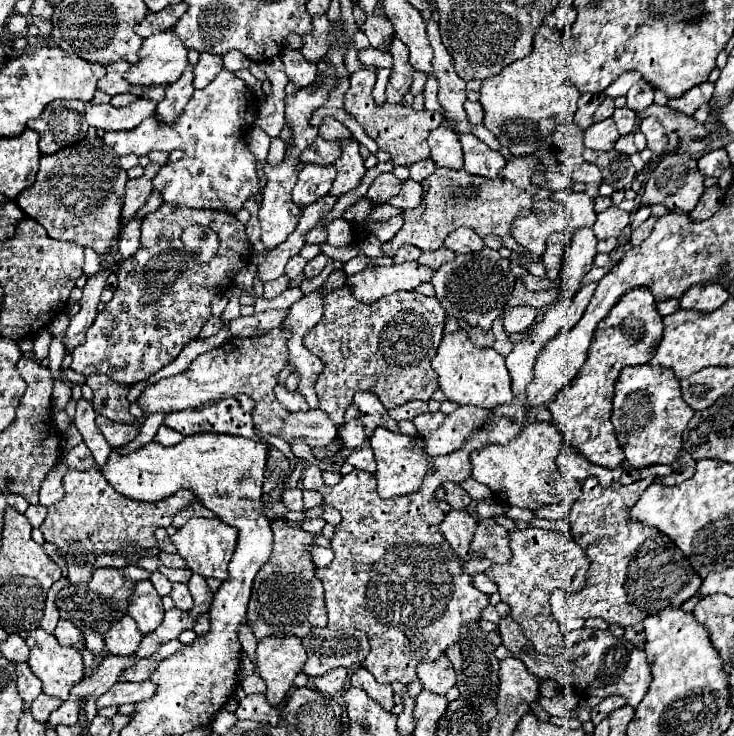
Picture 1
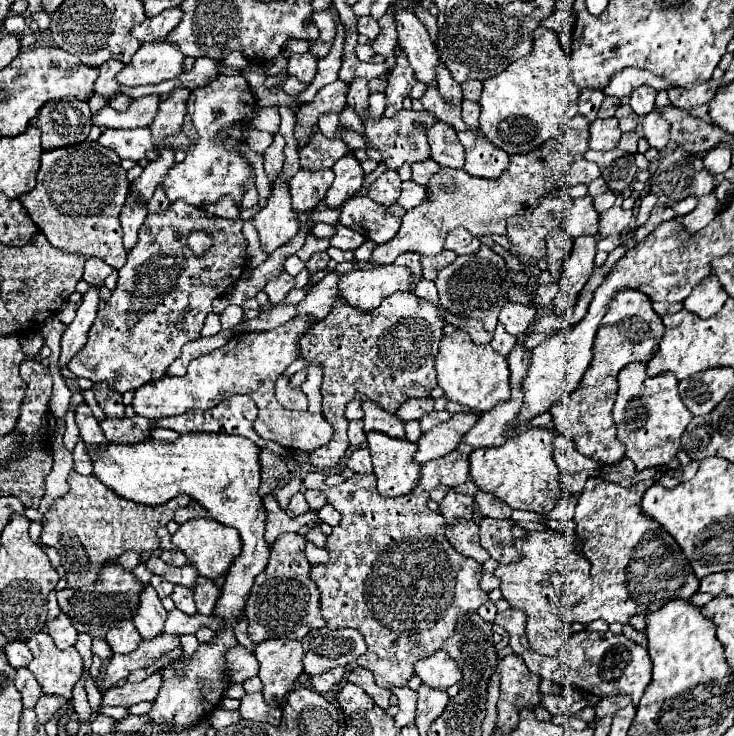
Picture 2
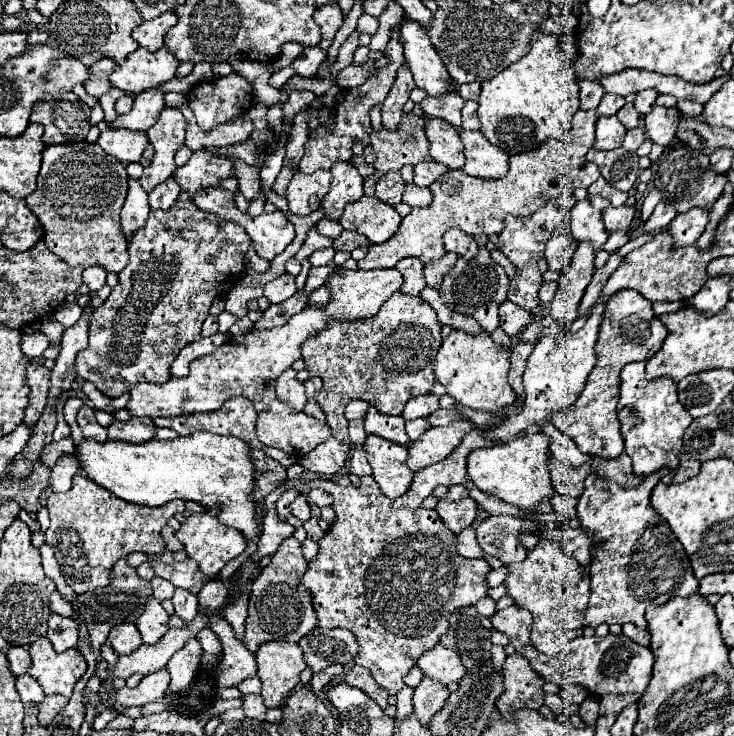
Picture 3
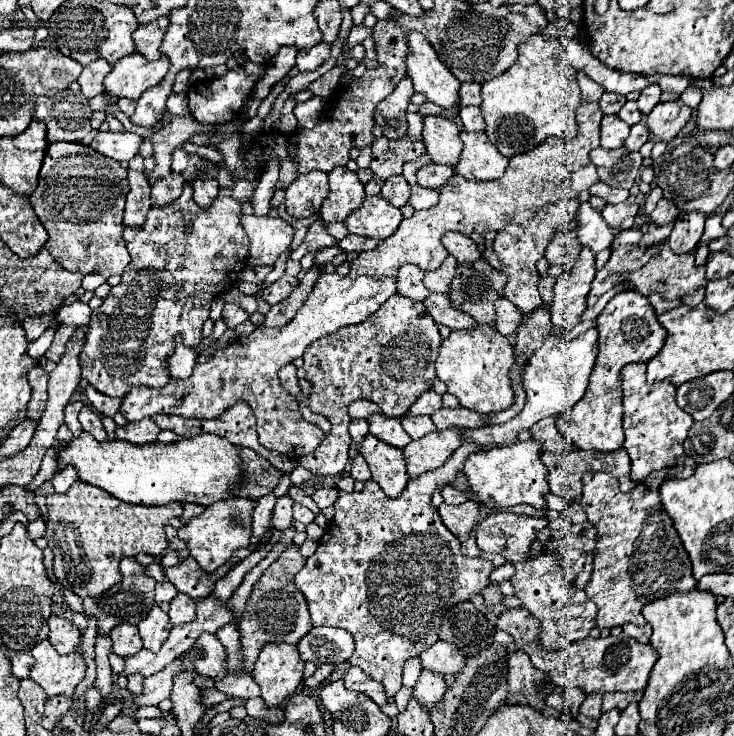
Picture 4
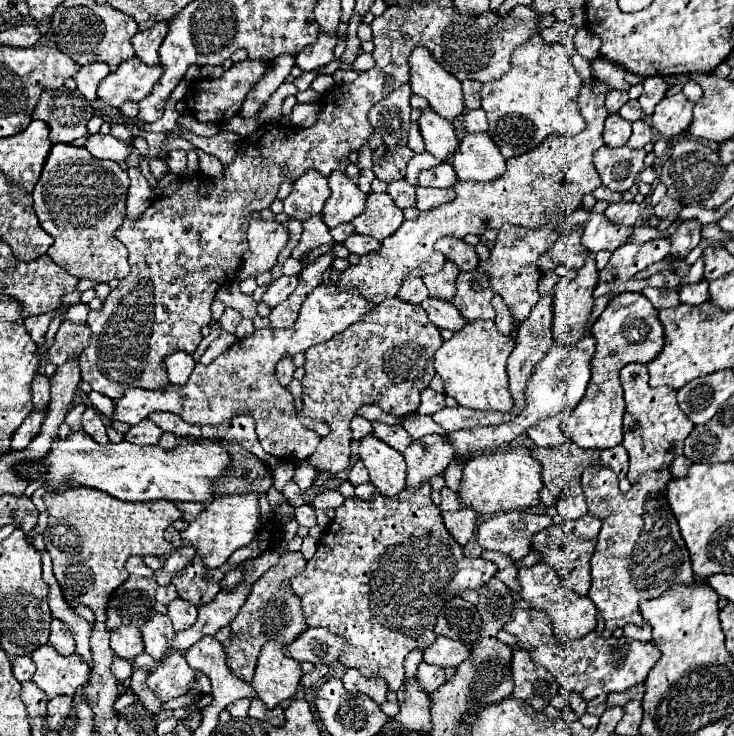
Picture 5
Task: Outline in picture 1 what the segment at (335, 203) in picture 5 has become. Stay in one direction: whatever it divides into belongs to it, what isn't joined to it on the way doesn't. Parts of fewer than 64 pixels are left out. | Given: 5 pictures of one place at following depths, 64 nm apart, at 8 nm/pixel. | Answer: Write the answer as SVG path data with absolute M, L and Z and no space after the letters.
M342 138L338 142L340 142L340 148L342 148L342 154L334 162L334 166L338 170L338 174L334 178L334 184L332 184L332 194L334 196L342 196L348 190L356 188L360 178L366 172L364 160L358 152L358 142L354 138Z

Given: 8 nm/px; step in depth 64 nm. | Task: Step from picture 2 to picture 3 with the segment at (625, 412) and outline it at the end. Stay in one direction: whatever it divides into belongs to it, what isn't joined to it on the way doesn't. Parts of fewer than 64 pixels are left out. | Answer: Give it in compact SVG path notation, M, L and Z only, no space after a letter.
M632 362L620 374L620 402L618 402L620 432L626 444L626 454L634 462L636 474L650 474L660 468L678 468L678 454L682 450L682 436L692 416L678 402L676 382L670 378L644 378L644 362Z

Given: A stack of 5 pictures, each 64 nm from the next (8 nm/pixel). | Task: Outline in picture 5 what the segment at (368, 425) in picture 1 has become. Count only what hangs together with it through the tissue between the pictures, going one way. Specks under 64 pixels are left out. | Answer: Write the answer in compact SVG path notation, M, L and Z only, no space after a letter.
M372 422L372 428L374 428L372 434L376 438L390 444L398 452L404 452L404 448L408 448L408 444L412 442L412 436L402 426L388 426L384 422Z

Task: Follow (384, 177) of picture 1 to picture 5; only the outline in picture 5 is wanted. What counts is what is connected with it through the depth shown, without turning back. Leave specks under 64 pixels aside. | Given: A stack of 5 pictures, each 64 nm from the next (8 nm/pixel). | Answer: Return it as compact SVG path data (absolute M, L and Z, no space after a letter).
M404 178L402 180L392 180L388 184L386 192L390 194L390 198L394 200L394 204L398 208L408 208L408 206L414 206L414 202L416 202L416 188L410 186Z

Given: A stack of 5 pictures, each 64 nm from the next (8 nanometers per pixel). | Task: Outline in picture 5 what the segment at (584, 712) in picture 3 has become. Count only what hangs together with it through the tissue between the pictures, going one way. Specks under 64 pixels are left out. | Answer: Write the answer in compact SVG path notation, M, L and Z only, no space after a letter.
M596 696L586 706L586 712L594 714L594 716L602 716L604 710L606 710L606 696Z

